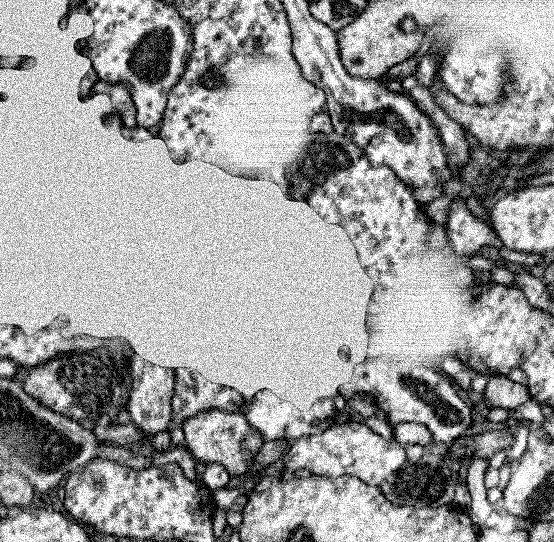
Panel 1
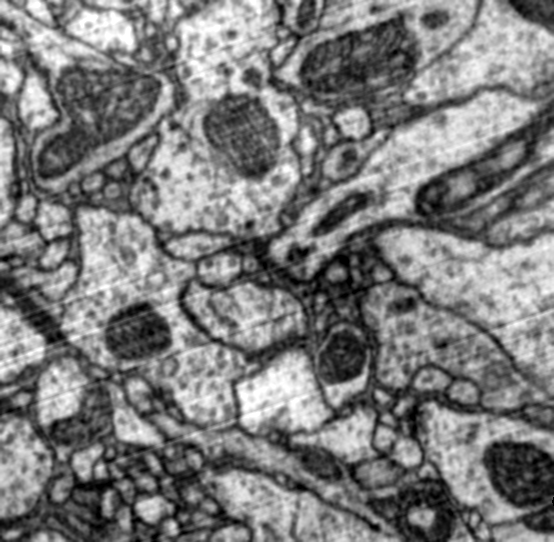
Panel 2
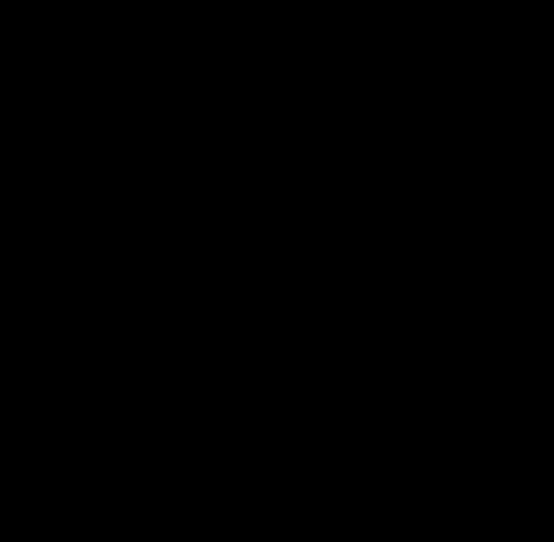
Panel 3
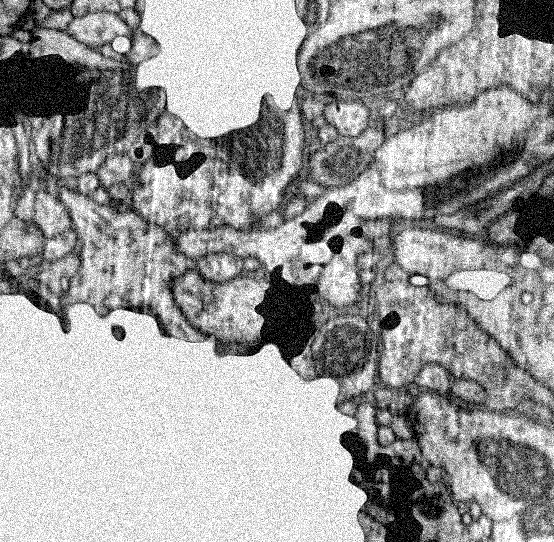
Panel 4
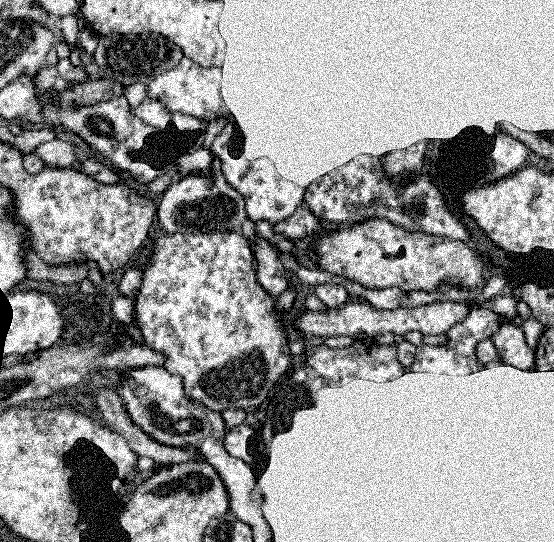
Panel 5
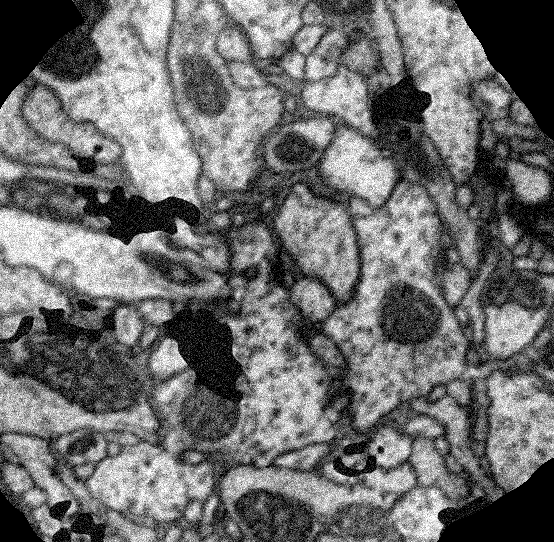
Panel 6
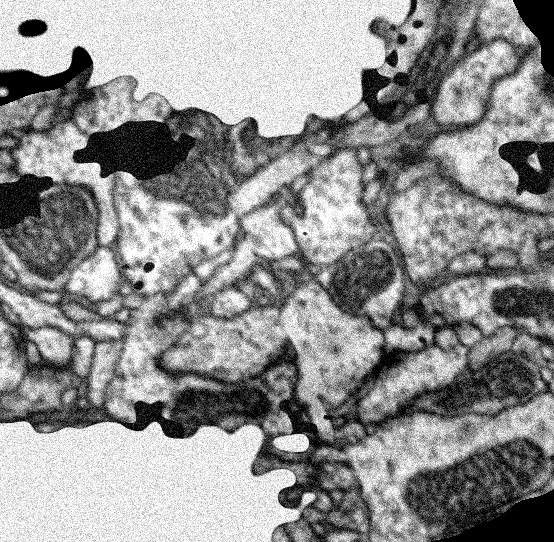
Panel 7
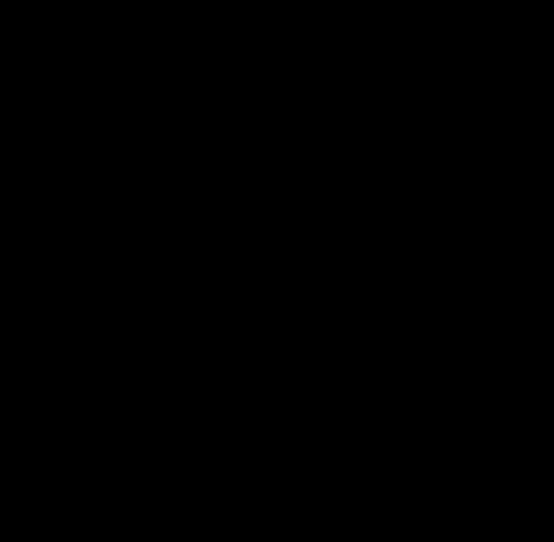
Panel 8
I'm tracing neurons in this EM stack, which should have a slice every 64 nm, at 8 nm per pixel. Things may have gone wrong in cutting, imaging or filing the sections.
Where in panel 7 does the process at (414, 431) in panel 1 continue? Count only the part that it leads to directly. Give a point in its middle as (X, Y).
(447, 338)

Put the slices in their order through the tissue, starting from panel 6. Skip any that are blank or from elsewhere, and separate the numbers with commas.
6, 2, 4, 7, 5, 1

